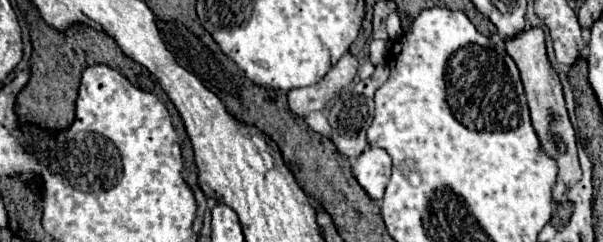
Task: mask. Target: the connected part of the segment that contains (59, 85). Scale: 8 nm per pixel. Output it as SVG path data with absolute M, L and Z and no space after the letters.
M36 18L30 26L30 38L32 43L30 80L28 80L28 86L16 98L16 110L22 120L32 120L50 130L62 130L62 128L70 126L74 120L74 102L76 102L82 70L88 66L94 66L94 64L108 64L110 68L120 70L136 88L156 94L164 102L164 106L170 110L172 126L178 134L178 142L180 142L182 158L184 158L184 166L186 166L186 169L182 171L183 178L192 190L198 187L198 184L192 184L196 179L191 176L194 174L194 152L192 152L192 146L186 136L186 130L184 130L178 110L174 108L170 98L162 92L162 88L156 86L156 82L152 82L150 72L146 68L130 62L126 58L126 54L118 48L118 44L106 32L94 30L92 26L86 26L86 24L74 24L66 30L56 30L56 28L48 26L46 22L42 22L42 18Z

